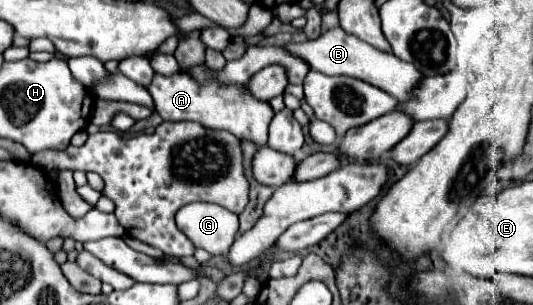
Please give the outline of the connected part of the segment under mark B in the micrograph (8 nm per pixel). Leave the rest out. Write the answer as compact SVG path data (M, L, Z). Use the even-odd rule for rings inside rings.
M331 29L313 41L289 43L289 45L285 45L285 49L293 57L303 59L309 65L309 69L313 69L313 71L319 71L325 75L347 75L347 77L361 79L369 85L375 85L375 87L391 93L399 101L405 101L405 97L409 97L413 85L417 85L421 81L421 73L413 65L397 59L393 53L381 53L379 49L365 45L361 39L345 33L343 29Z

